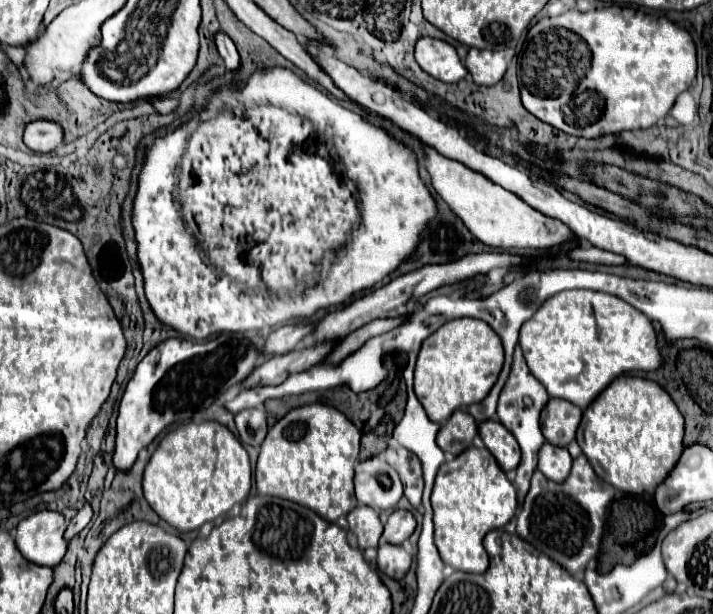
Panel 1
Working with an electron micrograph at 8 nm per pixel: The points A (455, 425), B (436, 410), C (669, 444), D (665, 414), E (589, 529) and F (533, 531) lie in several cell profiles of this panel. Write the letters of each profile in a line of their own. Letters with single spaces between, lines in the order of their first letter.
A
B
C D
E F

